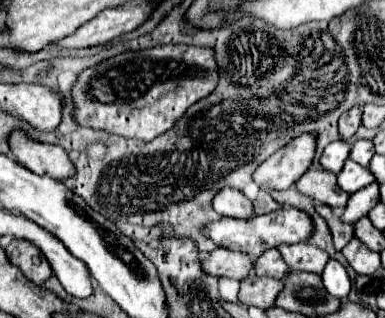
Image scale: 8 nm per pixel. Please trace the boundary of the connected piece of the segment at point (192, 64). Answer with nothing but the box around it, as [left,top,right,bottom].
[71,45,219,141]

